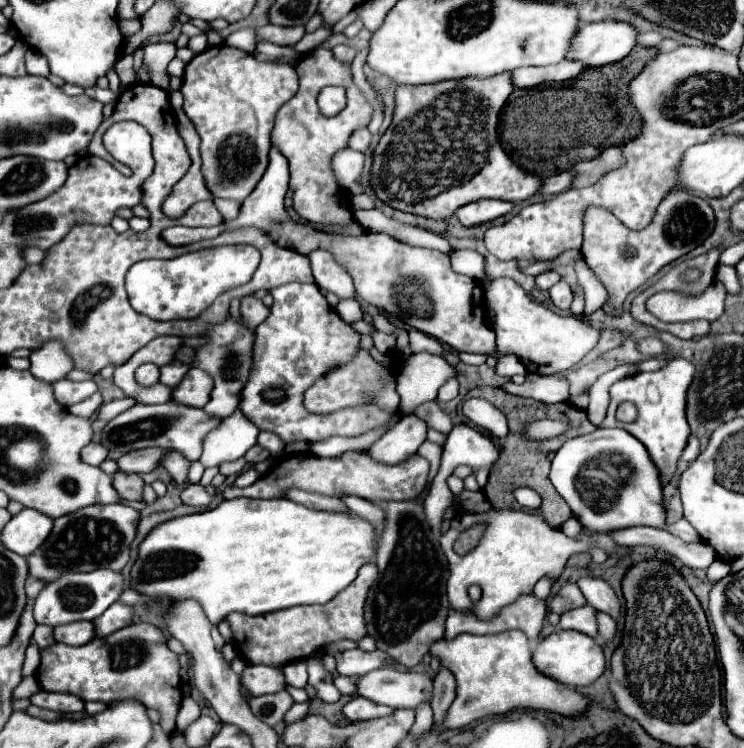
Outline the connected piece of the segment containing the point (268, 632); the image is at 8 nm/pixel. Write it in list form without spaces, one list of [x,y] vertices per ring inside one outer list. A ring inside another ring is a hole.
[[[368,562],[358,570],[356,580],[348,588],[344,588],[336,598],[332,598],[328,604],[292,606],[288,610],[268,612],[264,616],[246,616],[240,612],[228,614],[226,620],[234,634],[234,646],[238,654],[246,660],[246,664],[278,662],[272,666],[282,666],[292,660],[300,660],[300,658],[304,660],[310,654],[318,652],[322,646],[326,648],[330,642],[336,642],[342,638],[360,640],[362,636],[366,636],[364,604],[368,598],[368,588],[372,586],[374,580],[376,580],[376,564]],[[358,608],[360,608],[360,614],[358,614]]]

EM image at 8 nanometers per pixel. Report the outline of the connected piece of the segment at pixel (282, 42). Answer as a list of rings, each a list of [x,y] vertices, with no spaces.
[[[266,24],[256,30],[256,44],[258,42],[272,42],[278,46],[294,46],[304,36],[304,26],[294,28],[282,28],[274,24]]]

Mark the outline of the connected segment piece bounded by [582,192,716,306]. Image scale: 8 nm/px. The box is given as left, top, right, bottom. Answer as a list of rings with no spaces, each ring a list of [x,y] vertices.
[[[670,192],[658,206],[654,222],[644,230],[628,230],[604,208],[588,208],[584,216],[584,244],[582,256],[590,270],[610,292],[610,304],[622,306],[624,298],[640,288],[662,266],[686,256],[700,246],[714,230],[716,216],[710,204],[688,192]]]

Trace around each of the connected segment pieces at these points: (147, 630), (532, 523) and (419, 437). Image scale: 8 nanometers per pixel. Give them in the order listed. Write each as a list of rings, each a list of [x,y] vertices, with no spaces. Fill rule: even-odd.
[[[130,624],[106,638],[94,638],[84,646],[66,646],[66,644],[54,644],[40,652],[40,668],[36,672],[36,678],[42,686],[42,690],[48,692],[66,692],[80,696],[84,702],[104,702],[120,700],[120,698],[138,698],[148,708],[154,708],[160,712],[160,726],[164,732],[174,732],[176,728],[176,714],[182,704],[182,686],[180,686],[180,662],[178,656],[166,646],[166,636],[162,630],[154,624]]]
[[[488,510],[486,514],[456,514],[456,518],[450,524],[450,530],[440,536],[440,546],[442,552],[448,558],[450,564],[450,578],[448,578],[448,598],[450,604],[456,610],[476,610],[476,616],[480,618],[490,618],[494,616],[502,606],[512,604],[520,594],[532,592],[534,584],[542,576],[560,576],[564,570],[566,560],[574,552],[590,552],[594,546],[604,550],[606,554],[616,554],[618,544],[608,536],[608,534],[584,534],[576,536],[576,540],[564,536],[558,528],[550,528],[540,516],[508,510]],[[474,524],[486,524],[484,538],[480,538],[478,546],[468,552],[466,556],[458,556],[452,550],[454,540],[458,538],[460,532],[466,528],[472,528]],[[472,584],[478,584],[482,588],[482,598],[472,604],[468,598],[468,588]]]
[[[404,416],[394,428],[390,428],[378,442],[370,446],[370,456],[384,464],[398,464],[416,454],[426,440],[426,422],[418,416]]]

